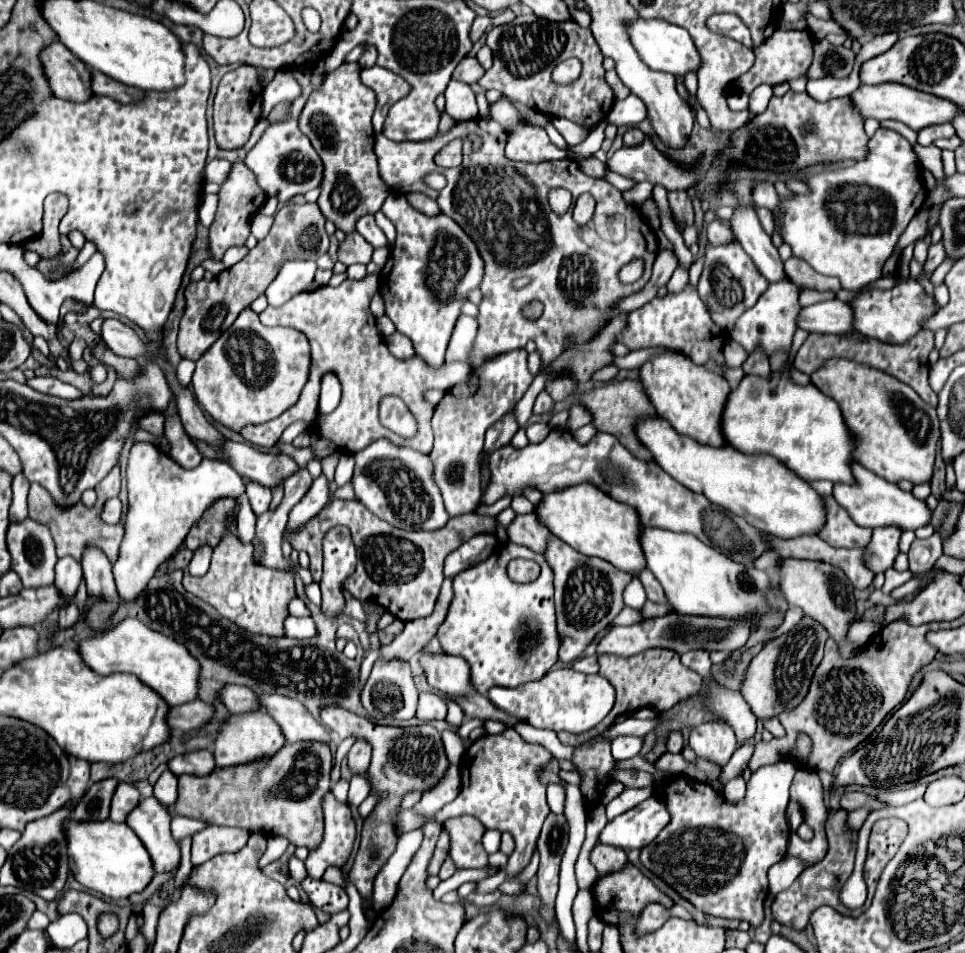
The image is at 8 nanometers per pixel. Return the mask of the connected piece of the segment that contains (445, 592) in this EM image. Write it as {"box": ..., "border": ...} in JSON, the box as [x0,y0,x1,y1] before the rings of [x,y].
{"box":[378,578,454,662],"border":[[[446,578],[444,580],[434,612],[430,616],[426,616],[426,618],[418,618],[418,620],[406,622],[404,632],[390,646],[384,646],[380,650],[380,656],[378,656],[380,660],[384,660],[384,662],[386,660],[396,660],[396,658],[410,660],[412,656],[416,656],[418,652],[424,650],[428,640],[436,636],[436,630],[438,630],[440,622],[444,622],[444,614],[448,612],[448,604],[450,604],[450,600],[454,596],[452,580],[454,578]]]}

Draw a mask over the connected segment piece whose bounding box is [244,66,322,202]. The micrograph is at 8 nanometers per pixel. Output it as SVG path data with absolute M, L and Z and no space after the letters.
M294 66L290 72L298 80L298 84L302 88L302 94L290 104L288 116L284 120L274 120L274 122L268 124L262 138L256 142L256 146L248 152L248 156L244 160L244 164L254 172L258 186L268 196L276 196L280 202L288 202L290 198L320 186L320 178L322 178L320 156L316 154L316 150L312 148L308 138L298 128L298 116L304 108L306 98L312 92L312 84L310 84L312 74L310 74L310 68L304 68L304 66Z

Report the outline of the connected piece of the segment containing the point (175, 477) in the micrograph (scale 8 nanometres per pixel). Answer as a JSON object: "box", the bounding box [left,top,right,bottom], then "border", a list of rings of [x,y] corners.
{"box":[114,442,244,602],"border":[[[136,442],[126,466],[128,512],[124,520],[124,540],[120,556],[114,564],[118,594],[130,602],[144,590],[158,566],[168,560],[184,542],[190,528],[198,524],[202,514],[220,498],[238,498],[244,494],[244,480],[224,462],[202,460],[196,468],[182,468],[172,462],[166,452],[150,442]]]}

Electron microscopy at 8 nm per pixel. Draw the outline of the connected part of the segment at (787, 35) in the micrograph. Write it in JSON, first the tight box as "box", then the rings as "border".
{"box":[730,30,812,94],"border":[[[776,30],[762,46],[754,48],[754,54],[756,54],[756,60],[754,60],[754,66],[738,76],[734,82],[730,82],[730,92],[744,92],[744,94],[750,94],[756,86],[760,84],[782,84],[782,82],[788,82],[792,78],[800,78],[800,76],[806,76],[806,70],[812,62],[812,36],[808,30]]]}

